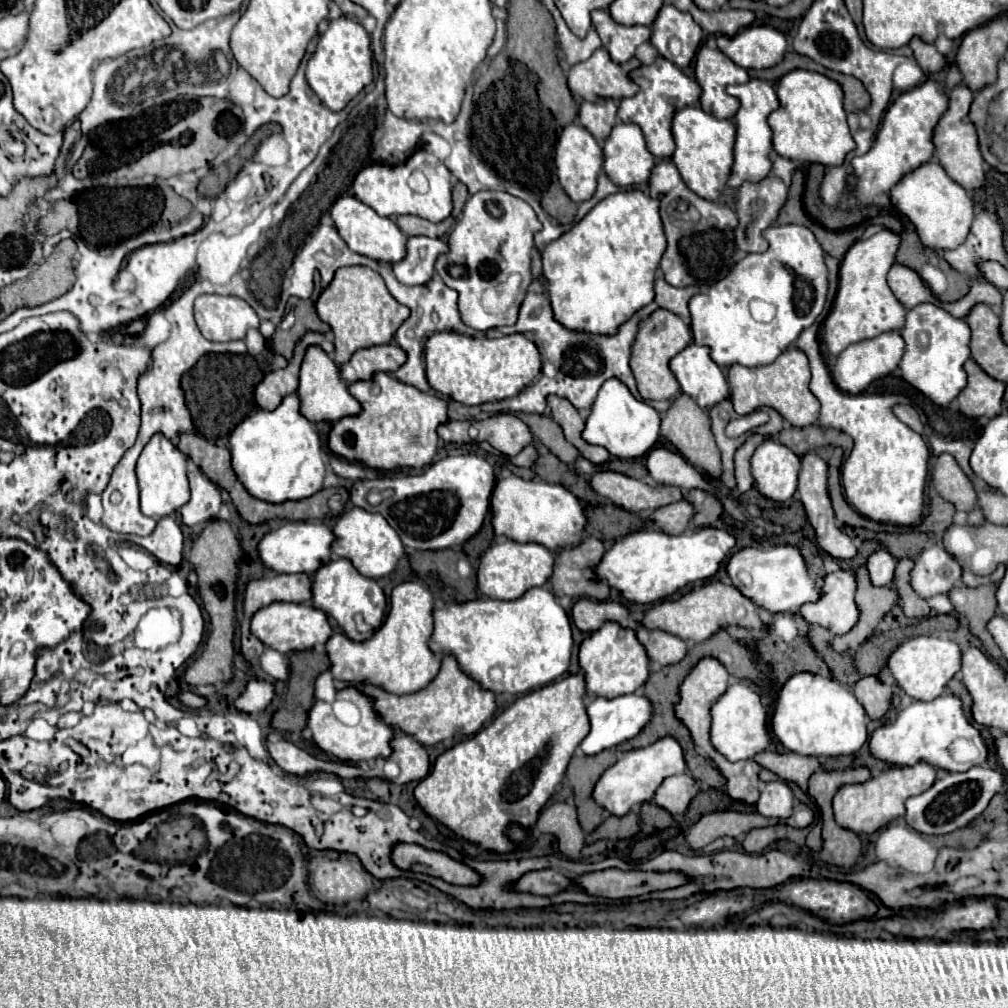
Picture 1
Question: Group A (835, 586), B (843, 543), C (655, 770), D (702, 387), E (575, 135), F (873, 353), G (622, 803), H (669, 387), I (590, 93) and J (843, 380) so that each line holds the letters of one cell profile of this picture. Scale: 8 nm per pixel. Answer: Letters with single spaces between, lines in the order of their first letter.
A
B
C G
D
E
F J
H
I

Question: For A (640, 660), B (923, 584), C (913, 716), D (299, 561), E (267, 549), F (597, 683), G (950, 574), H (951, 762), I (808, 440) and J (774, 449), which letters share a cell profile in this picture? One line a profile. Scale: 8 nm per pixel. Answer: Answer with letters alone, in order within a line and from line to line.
A F
B G
C H
D E
I
J

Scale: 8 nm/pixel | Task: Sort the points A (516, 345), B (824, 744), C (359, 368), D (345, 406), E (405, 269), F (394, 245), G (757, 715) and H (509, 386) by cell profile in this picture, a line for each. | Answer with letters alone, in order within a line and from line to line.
A H
B
C
D
E
F
G

